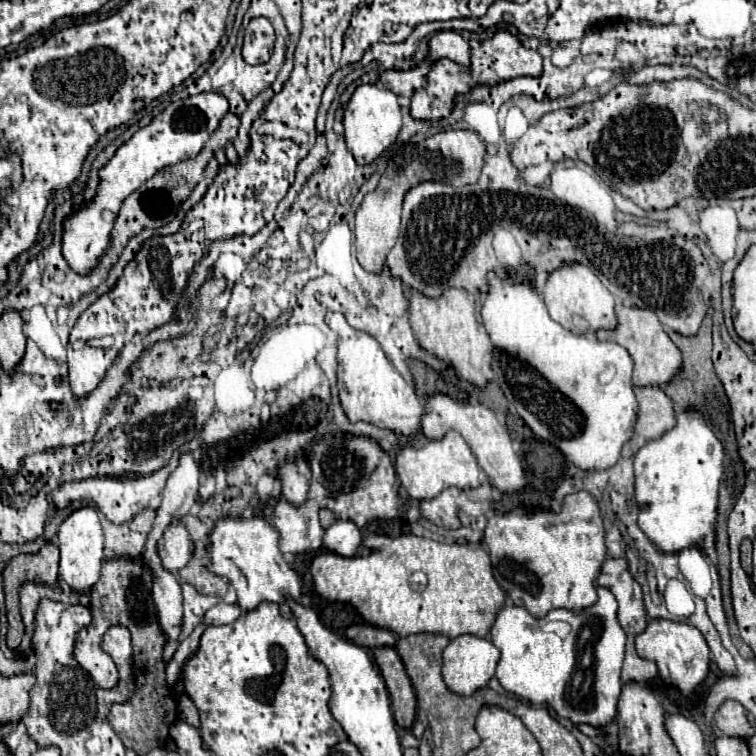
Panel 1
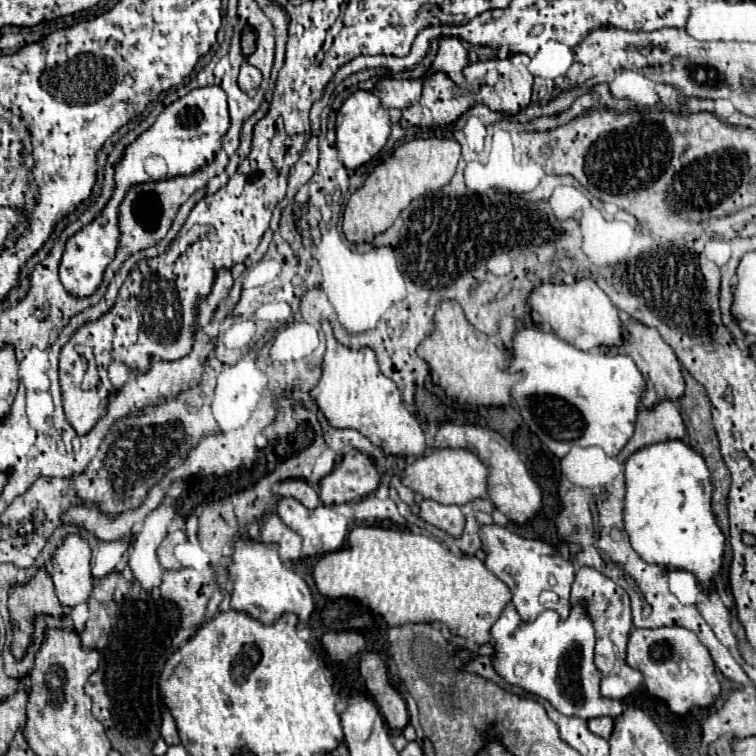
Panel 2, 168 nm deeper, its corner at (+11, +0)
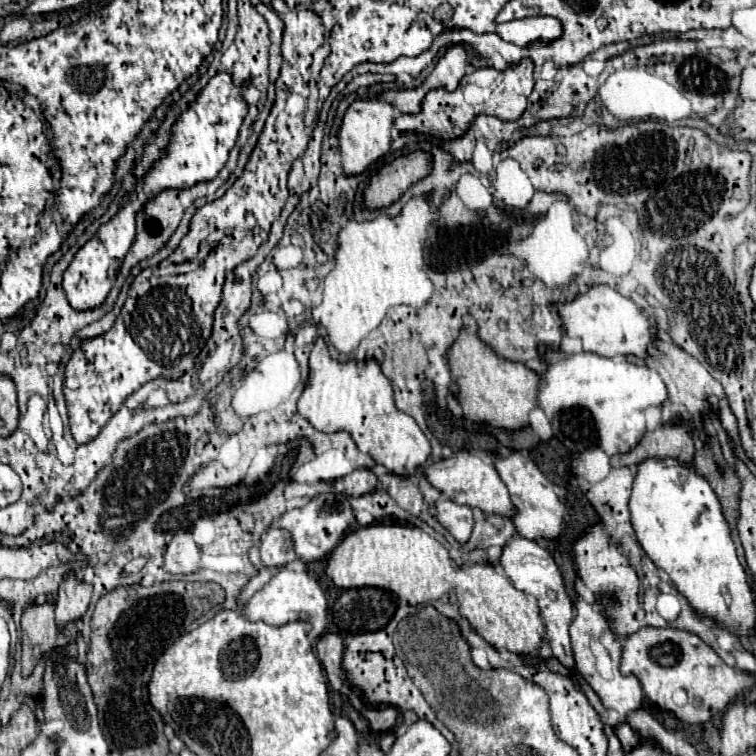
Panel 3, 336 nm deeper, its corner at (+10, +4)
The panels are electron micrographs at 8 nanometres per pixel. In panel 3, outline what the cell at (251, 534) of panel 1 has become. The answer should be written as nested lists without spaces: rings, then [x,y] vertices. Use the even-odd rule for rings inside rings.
[[[279,567],[277,573],[269,579],[269,583],[263,585],[243,607],[241,615],[249,621],[263,621],[269,625],[285,625],[289,621],[309,621],[313,625],[313,637],[319,637],[325,633],[327,625],[327,599],[325,593],[321,591],[319,583],[309,577],[305,571],[297,573],[287,567]]]

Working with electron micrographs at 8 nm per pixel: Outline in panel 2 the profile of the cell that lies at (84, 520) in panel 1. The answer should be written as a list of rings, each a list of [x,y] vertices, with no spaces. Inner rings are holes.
[[[68,535],[58,547],[52,565],[52,581],[56,597],[64,607],[74,607],[88,601],[92,593],[90,575],[90,547],[80,535]]]

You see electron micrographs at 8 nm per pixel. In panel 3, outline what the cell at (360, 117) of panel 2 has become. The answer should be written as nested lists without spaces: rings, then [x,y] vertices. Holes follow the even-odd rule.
[[[357,99],[345,111],[341,131],[339,131],[339,151],[341,165],[345,175],[363,173],[371,163],[383,157],[389,151],[391,143],[391,127],[393,127],[393,107],[383,99]]]

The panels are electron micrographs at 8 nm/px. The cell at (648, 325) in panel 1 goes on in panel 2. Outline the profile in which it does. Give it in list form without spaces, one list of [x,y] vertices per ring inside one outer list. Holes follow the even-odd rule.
[[[630,323],[624,329],[624,345],[620,347],[610,347],[610,353],[624,353],[628,357],[632,357],[638,365],[638,369],[642,371],[642,375],[646,377],[646,393],[642,397],[642,403],[646,409],[656,407],[656,403],[668,399],[668,401],[678,401],[684,397],[684,377],[682,377],[682,365],[676,357],[676,353],[672,351],[672,347],[668,343],[664,343],[664,339],[660,337],[660,333],[652,327],[646,327],[642,323]]]

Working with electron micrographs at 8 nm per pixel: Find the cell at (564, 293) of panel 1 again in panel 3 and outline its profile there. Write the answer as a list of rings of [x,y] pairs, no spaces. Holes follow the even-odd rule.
[[[593,285],[585,293],[579,293],[569,303],[557,303],[559,317],[563,321],[565,333],[569,337],[577,337],[583,343],[583,351],[591,351],[603,357],[615,355],[635,355],[645,357],[647,345],[655,329],[649,329],[647,317],[643,317],[641,309],[627,297],[619,295],[607,285]]]

